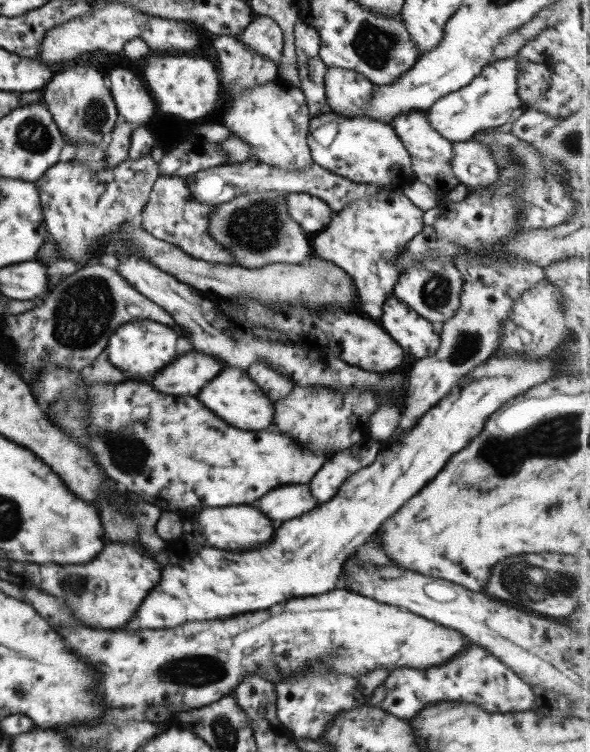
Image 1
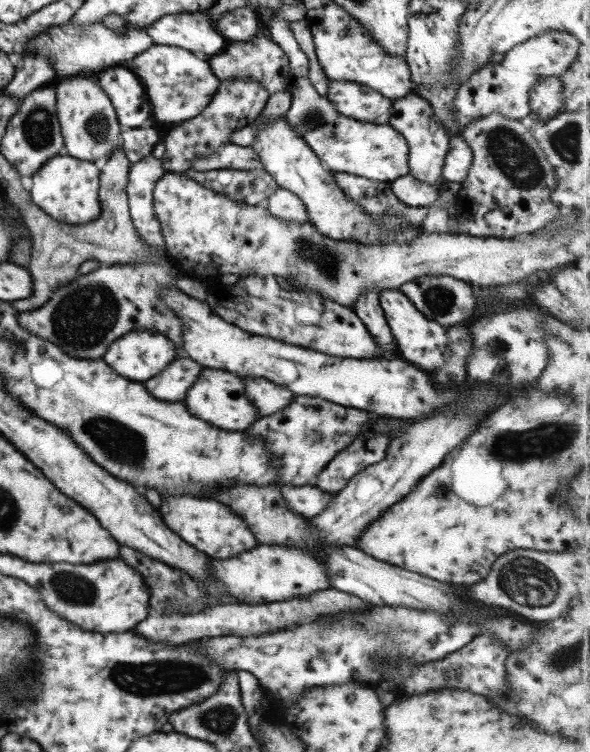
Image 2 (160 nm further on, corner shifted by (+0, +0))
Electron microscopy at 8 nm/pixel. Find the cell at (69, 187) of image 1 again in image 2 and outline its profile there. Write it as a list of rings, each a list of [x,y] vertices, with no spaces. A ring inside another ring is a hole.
[[[55,155],[32,174],[33,184],[28,193],[32,203],[51,218],[74,225],[86,223],[95,220],[101,212],[98,174],[99,170],[92,162],[77,160],[69,155]]]

